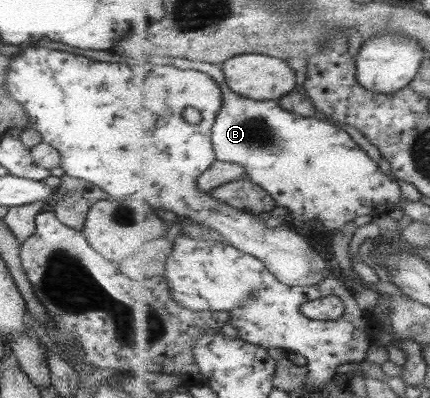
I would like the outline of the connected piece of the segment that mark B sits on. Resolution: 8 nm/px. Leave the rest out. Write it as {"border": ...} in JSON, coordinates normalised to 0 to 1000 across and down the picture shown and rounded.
{"border":[[[402,143],[386,156],[423,176],[463,176],[465,181],[486,186],[498,201],[505,204],[507,216],[512,216],[516,224],[521,256],[521,264],[516,264],[516,271],[509,276],[505,304],[495,317],[495,359],[500,384],[505,387],[505,402],[544,407],[549,412],[570,417],[577,447],[586,457],[602,462],[614,477],[621,477],[628,485],[628,492],[637,495],[644,518],[665,523],[670,533],[679,538],[684,548],[684,568],[688,568],[693,578],[702,578],[702,588],[726,593],[726,588],[753,583],[753,573],[763,573],[763,578],[781,578],[781,573],[800,568],[805,558],[819,558],[823,548],[833,548],[833,543],[851,543],[851,538],[863,545],[881,545],[888,538],[898,538],[902,510],[930,518],[935,482],[930,482],[930,467],[926,467],[921,460],[921,450],[914,450],[907,440],[888,435],[879,422],[879,410],[872,402],[865,402],[860,389],[851,384],[849,377],[816,342],[809,342],[812,332],[802,332],[795,327],[795,322],[786,322],[786,312],[779,312],[777,317],[772,317],[772,312],[763,312],[763,299],[751,291],[712,294],[698,286],[684,286],[681,279],[670,279],[663,274],[663,269],[656,269],[653,259],[642,251],[602,254],[591,251],[588,246],[577,246],[570,239],[553,236],[530,216],[523,181],[514,173],[512,163],[419,143]]]}

